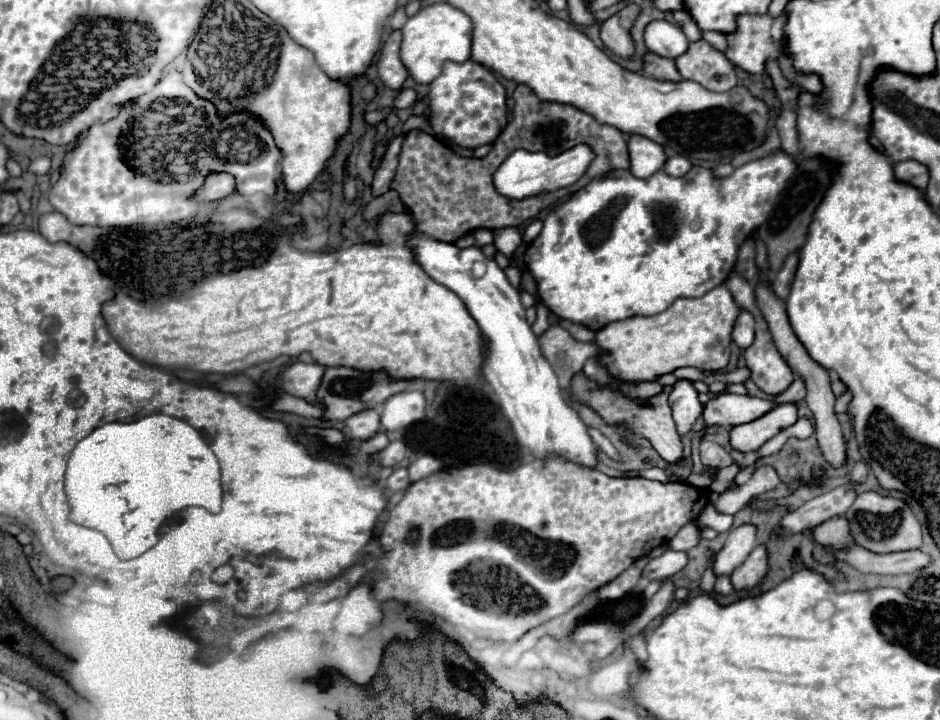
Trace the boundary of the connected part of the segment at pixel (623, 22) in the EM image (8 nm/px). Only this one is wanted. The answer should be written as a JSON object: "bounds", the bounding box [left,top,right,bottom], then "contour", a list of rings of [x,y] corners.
{"bounds":[601,18,635,56],"contour":[[[609,18],[603,26],[601,26],[601,40],[605,42],[605,46],[617,54],[617,56],[631,56],[633,54],[633,40],[631,40],[631,24],[635,18]]]}

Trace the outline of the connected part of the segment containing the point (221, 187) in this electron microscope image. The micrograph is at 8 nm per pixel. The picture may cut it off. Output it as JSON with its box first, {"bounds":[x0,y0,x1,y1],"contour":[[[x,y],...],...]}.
{"bounds":[191,172,237,202],"contour":[[[211,172],[203,186],[191,196],[195,202],[217,202],[227,200],[237,194],[237,180],[229,172]]]}

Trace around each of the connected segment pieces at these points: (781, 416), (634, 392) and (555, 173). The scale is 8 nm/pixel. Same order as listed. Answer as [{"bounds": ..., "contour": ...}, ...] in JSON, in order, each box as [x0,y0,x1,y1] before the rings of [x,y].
[{"bounds":[729,404,797,452],"contour":[[[779,404],[767,414],[763,414],[757,420],[733,426],[729,432],[729,444],[737,452],[753,452],[757,450],[763,442],[773,438],[781,428],[787,428],[797,420],[797,408],[795,404]]]},{"bounds":[623,382,663,398],"contour":[[[659,382],[639,384],[639,386],[623,386],[623,394],[625,394],[625,396],[633,396],[633,398],[637,398],[637,396],[647,396],[647,398],[651,398],[651,396],[661,394],[661,392],[663,392],[663,384],[659,384]]]},{"bounds":[493,146,593,200],"contour":[[[577,146],[577,148],[571,148],[555,158],[549,158],[545,156],[543,152],[525,152],[525,150],[515,150],[499,168],[497,172],[493,174],[493,180],[495,180],[495,186],[497,190],[503,194],[503,196],[509,196],[509,198],[515,198],[515,200],[521,200],[525,196],[533,196],[537,192],[547,192],[547,190],[557,190],[557,188],[565,188],[565,186],[571,186],[575,184],[583,172],[587,170],[589,162],[593,160],[593,150],[589,146]]]}]

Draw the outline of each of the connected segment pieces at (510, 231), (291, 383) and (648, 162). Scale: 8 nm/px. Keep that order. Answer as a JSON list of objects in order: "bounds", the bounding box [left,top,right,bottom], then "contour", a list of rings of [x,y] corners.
[{"bounds":[493,228,521,256],"contour":[[[497,228],[493,230],[493,238],[495,238],[495,246],[499,252],[503,252],[505,256],[513,254],[515,248],[521,244],[521,232],[517,228]]]},{"bounds":[277,360,325,402],"contour":[[[297,360],[297,362],[289,364],[277,376],[277,380],[285,392],[289,392],[293,396],[307,398],[309,402],[315,402],[315,390],[317,390],[317,384],[321,382],[323,372],[325,372],[325,368],[317,362],[305,364],[305,362]]]},{"bounds":[629,134,665,178],"contour":[[[637,134],[629,138],[629,158],[631,158],[629,170],[637,178],[649,178],[653,172],[661,170],[665,164],[663,146]]]}]

